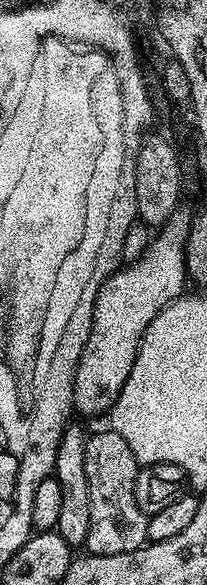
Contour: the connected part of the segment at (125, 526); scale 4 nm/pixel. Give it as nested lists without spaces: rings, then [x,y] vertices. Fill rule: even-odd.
[[[111,428],[100,430],[97,434],[89,433],[86,438],[86,484],[90,484],[90,532],[86,532],[84,546],[88,554],[102,556],[118,556],[126,552],[134,552],[148,542],[149,515],[138,508],[138,500],[134,500],[134,480],[138,463],[134,452],[130,452],[130,444],[118,436]]]

